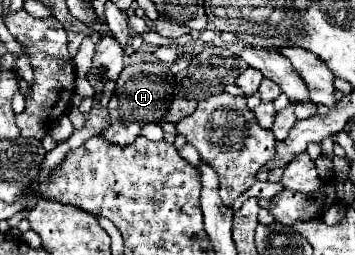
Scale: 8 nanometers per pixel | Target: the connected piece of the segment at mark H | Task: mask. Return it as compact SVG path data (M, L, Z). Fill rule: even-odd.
M139 61L135 65L125 67L117 79L117 87L107 107L111 125L103 131L103 135L109 139L109 143L129 145L135 141L145 123L161 121L171 107L173 87L175 87L175 75L171 73L171 65L165 65L161 61L155 63Z

